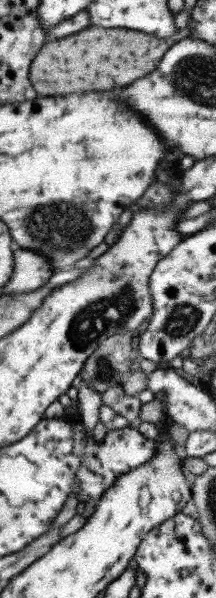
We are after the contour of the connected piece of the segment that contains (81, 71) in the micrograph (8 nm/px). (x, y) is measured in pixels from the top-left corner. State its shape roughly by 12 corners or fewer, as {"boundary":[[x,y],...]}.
{"boundary":[[86,27],[29,64],[39,95],[105,91],[155,71],[168,39]]}

